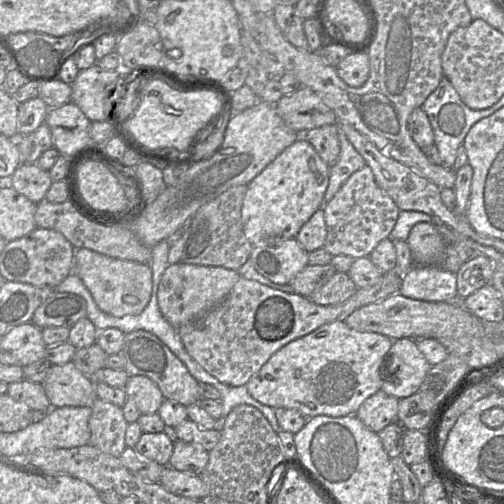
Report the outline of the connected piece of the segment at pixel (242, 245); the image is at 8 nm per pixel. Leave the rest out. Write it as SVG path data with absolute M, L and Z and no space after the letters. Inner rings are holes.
M247 185L230 187L210 202L201 206L191 216L188 239L184 245L181 262L203 266L238 270L250 257L253 245L243 231L241 210Z

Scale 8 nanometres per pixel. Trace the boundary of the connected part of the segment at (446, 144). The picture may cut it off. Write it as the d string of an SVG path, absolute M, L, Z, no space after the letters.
M444 76L436 89L427 97L422 105L422 109L428 116L434 133L434 144L438 149L443 165L448 161L456 159L457 150L464 142L470 128L479 120L492 115L497 111L497 106L483 110L473 110L469 108L460 98L452 83Z

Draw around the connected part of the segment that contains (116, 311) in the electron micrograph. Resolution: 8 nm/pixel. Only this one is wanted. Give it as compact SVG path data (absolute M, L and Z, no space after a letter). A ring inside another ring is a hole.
M74 248L72 273L81 278L98 308L111 316L138 315L150 301L153 274L149 263L114 258L87 248Z

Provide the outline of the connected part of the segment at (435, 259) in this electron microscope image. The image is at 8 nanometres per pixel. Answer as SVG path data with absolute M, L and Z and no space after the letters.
M431 222L415 224L406 242L415 266L438 266L445 257L447 243Z

